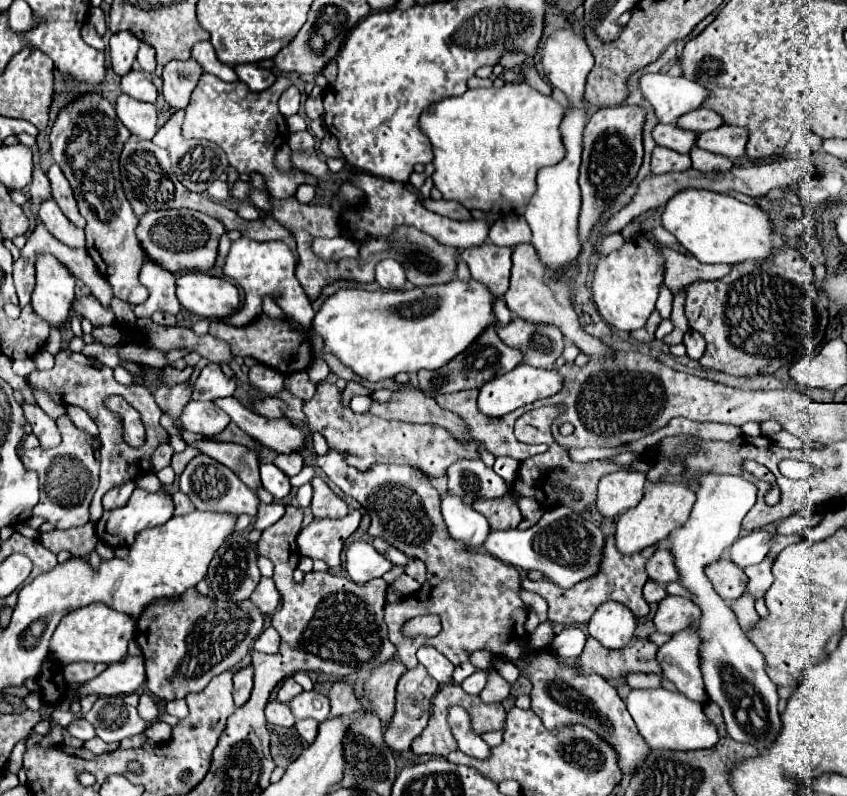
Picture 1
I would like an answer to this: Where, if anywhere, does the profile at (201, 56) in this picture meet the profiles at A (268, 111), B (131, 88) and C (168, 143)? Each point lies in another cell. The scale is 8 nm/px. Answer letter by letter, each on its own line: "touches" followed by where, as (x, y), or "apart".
A: touches (219, 78)
B: apart
C: apart

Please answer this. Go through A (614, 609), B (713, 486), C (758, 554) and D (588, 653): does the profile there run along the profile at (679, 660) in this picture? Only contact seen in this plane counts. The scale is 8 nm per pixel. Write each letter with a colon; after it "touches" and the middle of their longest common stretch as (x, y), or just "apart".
A: apart
B: touches (699, 660)
C: apart
D: touches (657, 662)

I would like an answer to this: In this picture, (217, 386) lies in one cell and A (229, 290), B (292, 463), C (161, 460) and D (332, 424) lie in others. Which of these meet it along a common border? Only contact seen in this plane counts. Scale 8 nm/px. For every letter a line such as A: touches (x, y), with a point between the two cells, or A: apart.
A: apart
B: apart
C: apart
D: apart

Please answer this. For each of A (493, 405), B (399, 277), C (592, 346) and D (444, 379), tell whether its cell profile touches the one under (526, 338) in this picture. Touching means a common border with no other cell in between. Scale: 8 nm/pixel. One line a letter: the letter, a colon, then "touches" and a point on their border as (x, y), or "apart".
A: touches (537, 366)
B: apart
C: touches (544, 324)
D: touches (508, 345)

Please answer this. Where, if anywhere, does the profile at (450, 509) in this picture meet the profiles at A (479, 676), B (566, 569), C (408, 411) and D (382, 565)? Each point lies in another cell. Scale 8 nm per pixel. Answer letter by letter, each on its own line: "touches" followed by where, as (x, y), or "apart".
A: apart
B: touches (485, 540)
C: apart
D: apart

